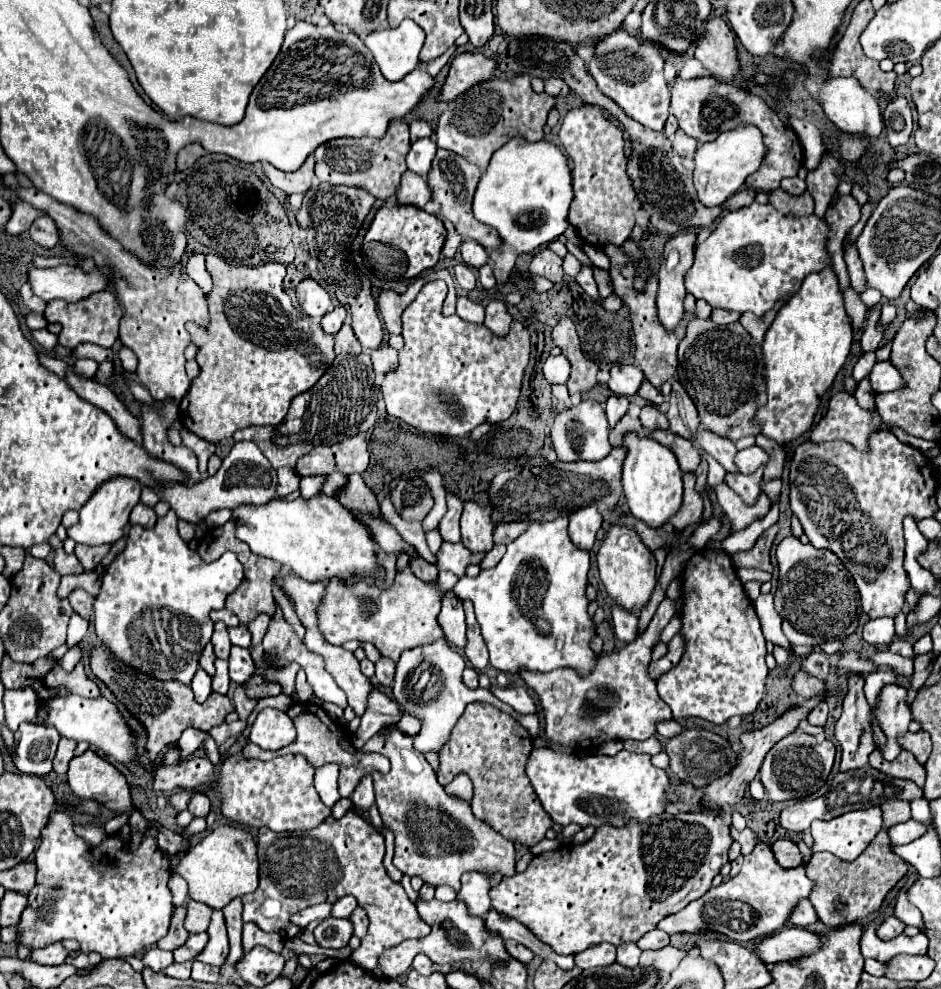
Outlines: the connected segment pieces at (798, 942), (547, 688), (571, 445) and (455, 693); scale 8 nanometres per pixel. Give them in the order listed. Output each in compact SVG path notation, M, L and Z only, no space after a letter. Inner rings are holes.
M787 928L773 936L767 936L759 948L757 954L765 964L775 964L783 960L795 960L801 956L815 954L821 950L823 938L817 932L811 932L807 928Z
M665 598L651 624L645 632L637 636L625 648L601 654L597 662L597 670L589 676L577 676L571 668L561 668L557 672L541 674L541 672L523 672L527 688L531 688L541 702L545 716L545 738L553 744L565 748L589 748L593 744L601 744L609 740L647 740L657 734L657 722L671 720L671 708L659 698L655 680L649 676L651 652L659 642L663 628L675 616L675 602Z
M583 400L581 404L561 412L551 426L551 440L561 462L577 462L577 460L603 460L611 452L611 444L607 440L609 426L605 410L595 400Z
M437 640L433 644L421 646L421 648L413 648L409 652L403 652L403 656L397 662L397 674L395 674L395 682L393 682L393 698L399 704L399 708L403 712L409 712L411 716L415 716L421 722L421 730L413 736L413 746L421 752L433 752L439 754L443 750L443 746L447 744L451 730L455 728L457 720L461 718L461 712L465 710L465 706L469 702L481 700L481 702L489 702L498 709L510 714L515 718L530 734L532 738L536 738L540 731L540 723L537 714L522 715L516 712L512 707L497 700L489 690L471 690L465 686L463 682L463 670L465 670L465 660L459 652L455 652L447 640ZM441 680L441 690L435 698L427 700L427 690L435 686L435 682Z

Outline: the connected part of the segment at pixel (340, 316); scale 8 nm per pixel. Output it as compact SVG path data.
M335 306L331 312L327 312L327 314L323 316L323 320L321 320L323 330L329 332L329 334L337 334L339 328L343 326L343 322L345 322L345 316L347 316L345 306Z

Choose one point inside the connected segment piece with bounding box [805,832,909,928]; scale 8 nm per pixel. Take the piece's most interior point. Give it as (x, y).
(848, 891)

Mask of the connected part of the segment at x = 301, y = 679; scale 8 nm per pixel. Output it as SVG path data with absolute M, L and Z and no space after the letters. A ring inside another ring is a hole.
M299 670L297 684L295 684L295 702L305 702L305 700L311 698L311 694L313 694L313 690L311 690L311 686L305 680L305 672Z

